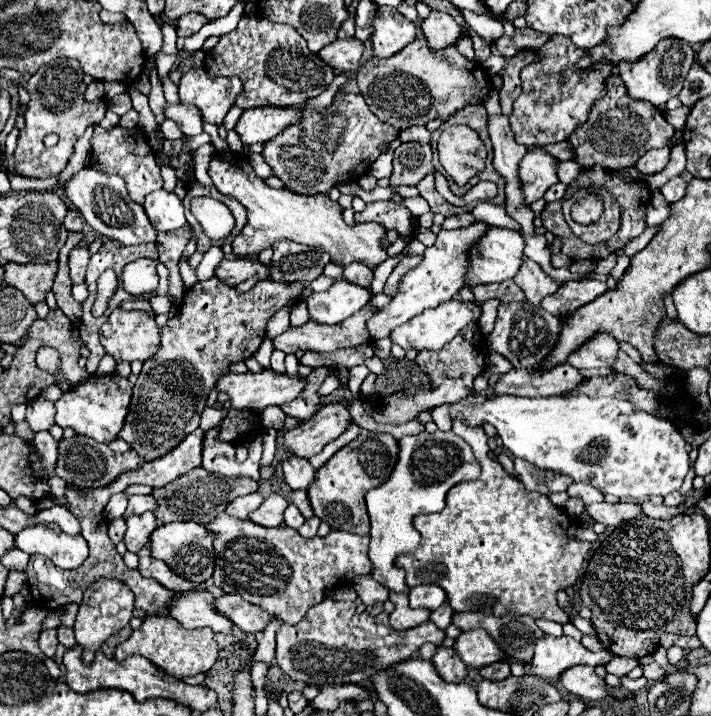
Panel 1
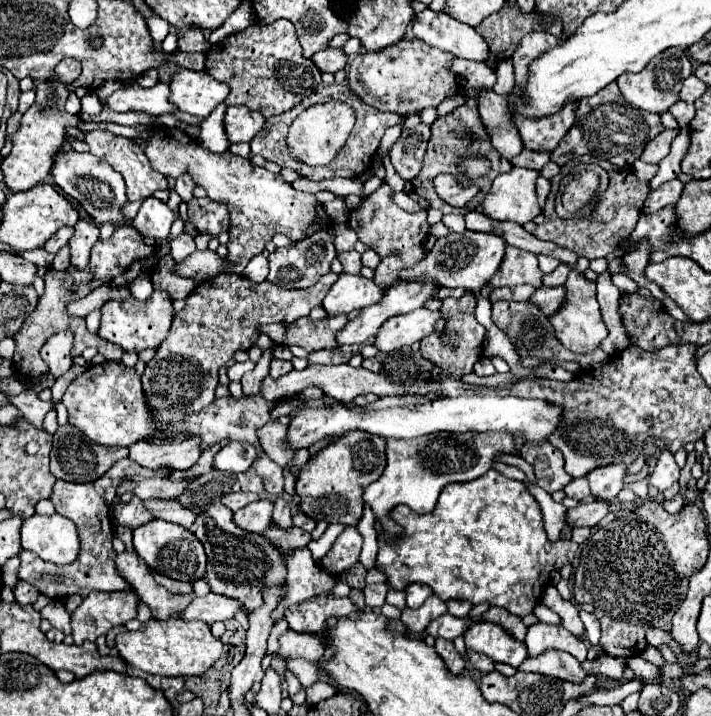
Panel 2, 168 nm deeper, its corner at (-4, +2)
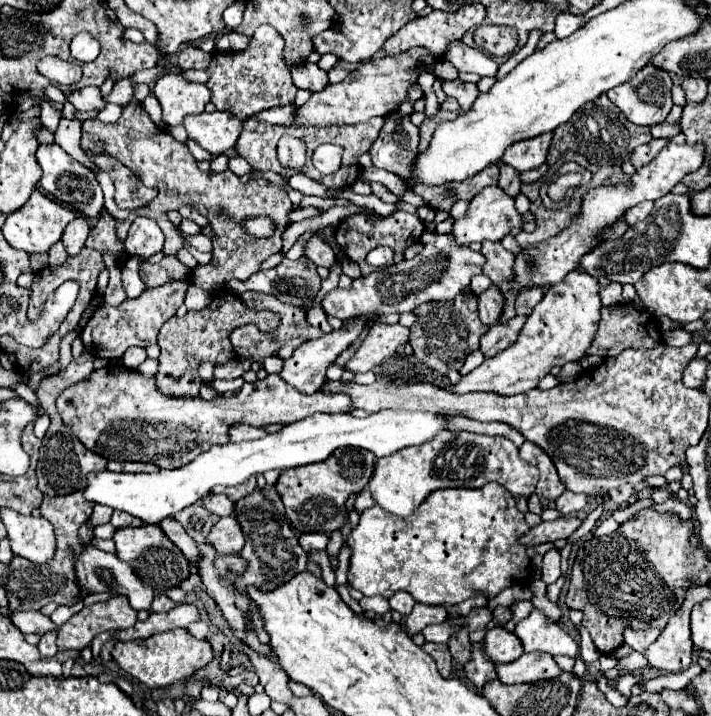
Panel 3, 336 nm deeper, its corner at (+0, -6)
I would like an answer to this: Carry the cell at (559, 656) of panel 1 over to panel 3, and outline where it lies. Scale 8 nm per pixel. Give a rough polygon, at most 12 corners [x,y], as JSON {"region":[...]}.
{"region":[[540,610],[516,624],[524,652],[576,658],[578,642]]}

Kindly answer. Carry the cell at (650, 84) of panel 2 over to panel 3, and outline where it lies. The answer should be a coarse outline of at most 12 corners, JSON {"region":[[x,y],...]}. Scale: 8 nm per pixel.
{"region":[[644,66],[608,98],[634,124],[656,126],[672,102],[672,76]]}

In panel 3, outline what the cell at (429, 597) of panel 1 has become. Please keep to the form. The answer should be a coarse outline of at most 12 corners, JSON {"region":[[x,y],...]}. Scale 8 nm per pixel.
{"region":[[396,592],[388,602],[404,618],[414,608],[408,592]]}

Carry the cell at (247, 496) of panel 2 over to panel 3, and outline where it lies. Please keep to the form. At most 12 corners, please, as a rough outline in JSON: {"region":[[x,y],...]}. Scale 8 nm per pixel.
{"region":[[208,494],[202,504],[216,516],[230,516],[226,494]]}

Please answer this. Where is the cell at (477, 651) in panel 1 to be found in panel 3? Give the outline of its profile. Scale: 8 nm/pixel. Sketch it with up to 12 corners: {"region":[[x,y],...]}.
{"region":[[496,626],[482,640],[494,664],[524,654],[516,634]]}

